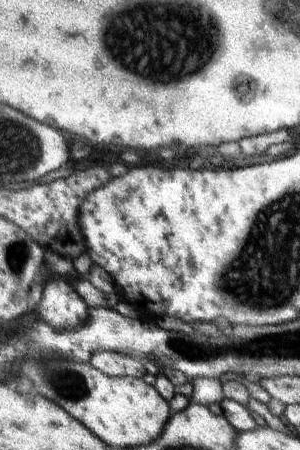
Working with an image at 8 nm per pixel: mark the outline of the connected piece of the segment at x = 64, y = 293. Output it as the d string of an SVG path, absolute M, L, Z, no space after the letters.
M59 277L44 278L43 296L38 315L58 331L80 327L88 319L88 306L69 283Z

